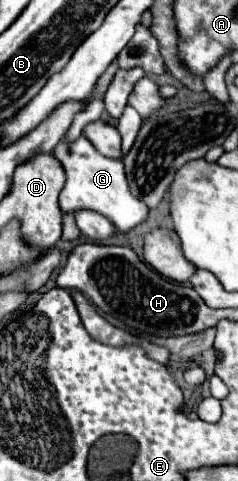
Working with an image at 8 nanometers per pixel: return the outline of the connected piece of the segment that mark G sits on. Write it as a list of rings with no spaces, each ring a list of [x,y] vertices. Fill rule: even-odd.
[[[79,136],[73,144],[65,144],[65,140],[61,140],[55,146],[53,154],[63,164],[67,174],[67,184],[59,194],[59,206],[63,212],[75,212],[79,208],[97,210],[103,216],[107,216],[121,232],[135,228],[139,222],[147,218],[149,208],[141,200],[131,196],[121,160],[113,160],[99,154],[85,136]]]

